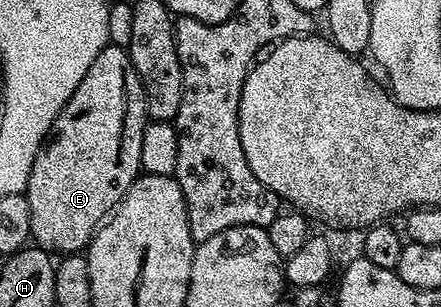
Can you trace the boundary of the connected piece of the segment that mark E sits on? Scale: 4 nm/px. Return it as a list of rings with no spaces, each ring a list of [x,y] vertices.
[[[107,46],[104,50],[100,50],[100,54],[96,54],[96,62],[92,62],[92,66],[88,66],[88,74],[84,74],[84,82],[80,82],[80,86],[76,86],[76,94],[72,94],[72,98],[68,98],[68,102],[54,119],[54,127],[50,129],[46,143],[42,145],[32,162],[32,174],[28,178],[28,186],[24,195],[32,210],[30,235],[37,247],[44,248],[51,254],[78,254],[89,245],[95,232],[102,227],[110,213],[118,207],[118,203],[126,196],[126,191],[134,186],[135,180],[140,175],[140,138],[147,123],[146,95],[142,92],[142,83],[130,61],[129,51],[122,46]]]

